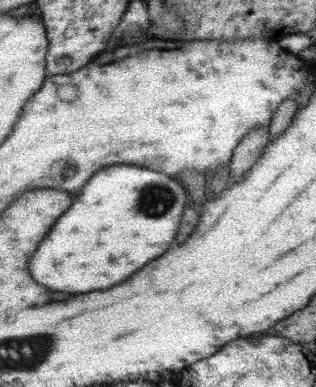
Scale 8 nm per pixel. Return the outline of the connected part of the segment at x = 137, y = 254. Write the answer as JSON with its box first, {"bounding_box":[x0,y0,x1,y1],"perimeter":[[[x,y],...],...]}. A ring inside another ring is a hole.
{"bounding_box":[29,166,186,294],"perimeter":[[[109,166],[97,170],[89,182],[83,186],[81,194],[75,198],[73,206],[57,220],[53,230],[47,238],[39,244],[39,252],[33,254],[29,262],[31,278],[57,292],[73,292],[85,294],[91,290],[105,290],[129,278],[147,262],[161,256],[161,252],[169,250],[171,240],[175,238],[179,218],[185,206],[186,191],[177,182],[173,182],[169,175],[159,174],[145,168],[135,166]]]}

